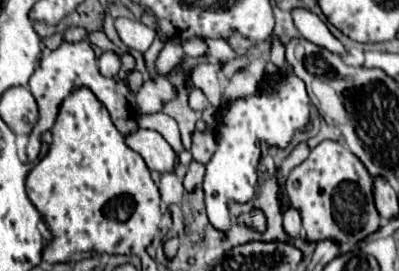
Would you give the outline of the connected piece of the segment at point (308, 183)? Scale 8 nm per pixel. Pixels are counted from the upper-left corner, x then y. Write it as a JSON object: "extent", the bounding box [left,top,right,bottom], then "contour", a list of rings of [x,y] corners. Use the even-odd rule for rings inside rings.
{"extent":[286,141,380,245],"contour":[[[322,141],[308,159],[294,167],[286,181],[292,207],[300,207],[308,239],[322,241],[334,237],[340,245],[356,243],[380,227],[378,211],[372,203],[372,179],[356,155],[342,143]]]}

